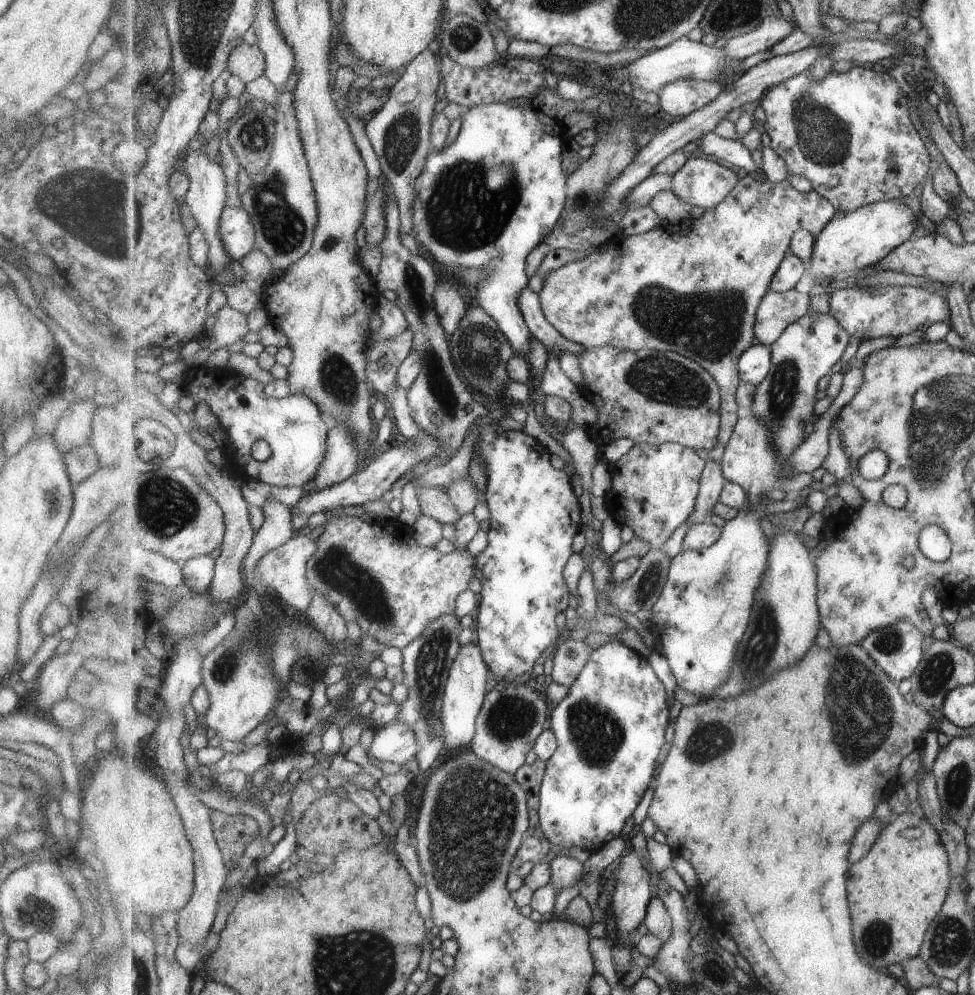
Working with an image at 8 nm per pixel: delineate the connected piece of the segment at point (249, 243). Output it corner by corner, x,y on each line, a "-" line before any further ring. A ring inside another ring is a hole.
227,207
223,212
221,220
221,230
219,234
223,236
223,246
233,254
235,261
247,256
256,246
256,229
251,214
241,208

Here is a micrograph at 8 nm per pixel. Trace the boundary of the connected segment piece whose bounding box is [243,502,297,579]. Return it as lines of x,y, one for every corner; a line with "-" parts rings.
269,502
263,506
266,520
265,524
256,534
253,546
243,562
243,574
252,578
255,564
274,549
286,544
296,535
295,526
293,526
293,512
285,504
279,502

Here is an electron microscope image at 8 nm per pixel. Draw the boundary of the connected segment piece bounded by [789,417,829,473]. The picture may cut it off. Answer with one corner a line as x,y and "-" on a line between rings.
821,417
814,424
814,431
809,438
791,454
791,470
799,473
812,473
822,468
825,458
829,456
829,438
827,438
828,419

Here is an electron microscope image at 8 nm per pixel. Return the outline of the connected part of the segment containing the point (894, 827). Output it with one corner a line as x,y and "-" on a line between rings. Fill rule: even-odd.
917,798
904,813
893,816
871,851
851,866
849,902
855,946
858,947
861,958
877,970
884,971
891,964
905,964
911,958
920,956
927,930
930,930
931,922
943,910
950,889
950,856
939,832
927,819
922,801

